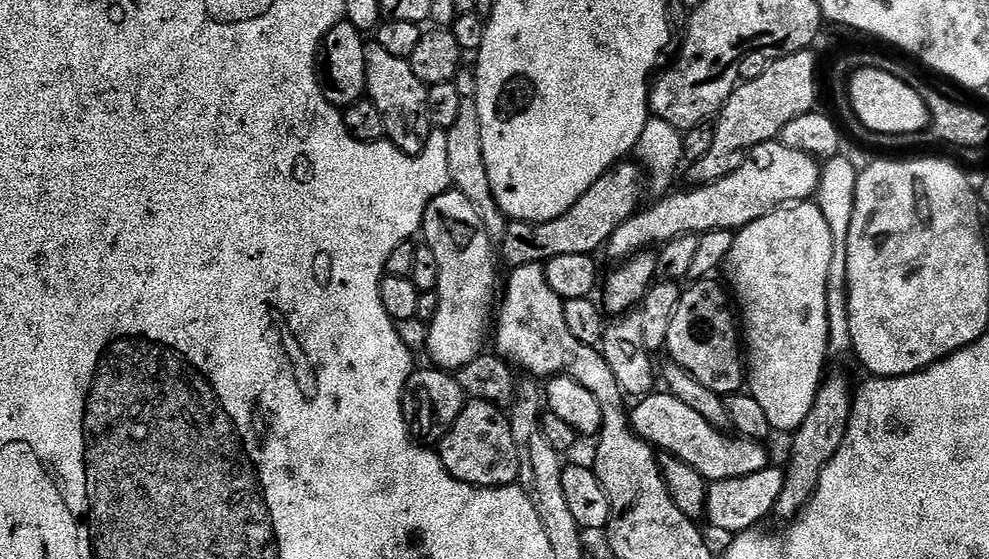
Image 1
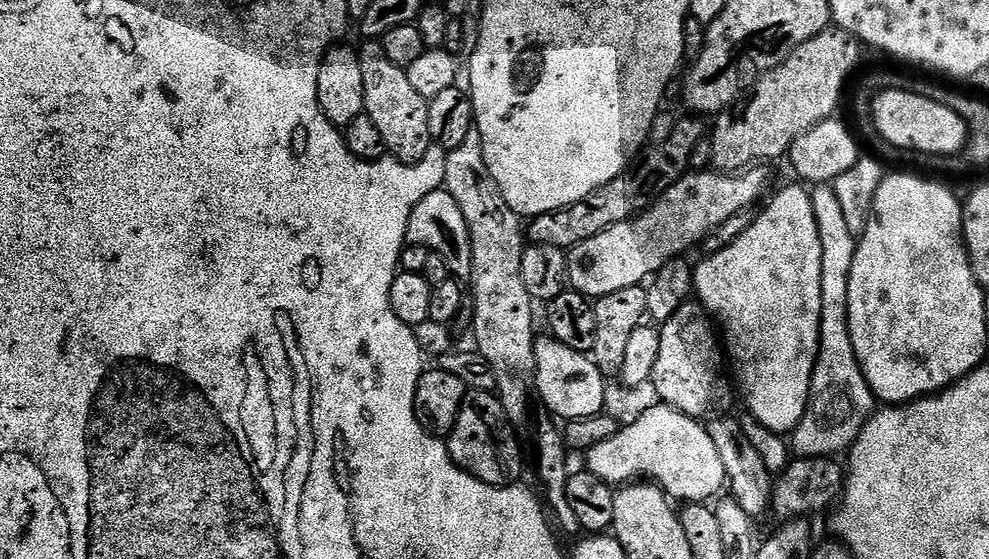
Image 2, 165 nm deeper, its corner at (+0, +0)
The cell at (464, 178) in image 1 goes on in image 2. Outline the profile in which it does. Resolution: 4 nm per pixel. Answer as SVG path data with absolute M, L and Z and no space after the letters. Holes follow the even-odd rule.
M473 130L466 134L462 146L449 148L446 152L446 174L442 185L445 192L458 202L462 214L466 218L466 226L470 226L470 246L474 254L472 275L470 277L470 308L472 304L472 336L476 339L475 351L480 353L496 375L495 395L502 402L502 410L514 426L528 416L528 403L534 400L534 381L536 378L536 316L532 313L534 301L530 290L526 290L526 282L522 278L522 254L526 247L526 228L520 217L510 206L506 206L506 198L502 198L502 190L498 190L498 182L490 178L490 170L486 166L486 158L482 150L480 133Z

